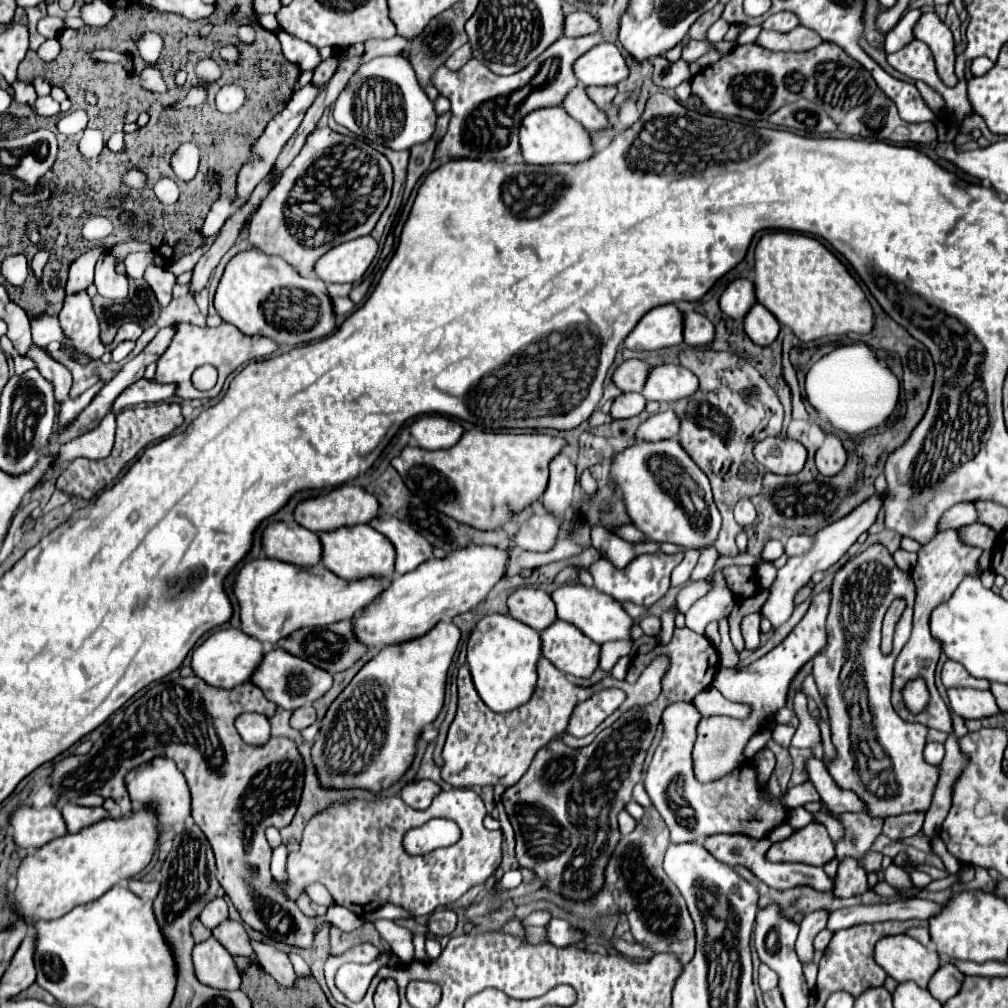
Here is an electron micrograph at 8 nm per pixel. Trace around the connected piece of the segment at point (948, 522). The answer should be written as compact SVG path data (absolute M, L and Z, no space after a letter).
M960 503L960 505L952 505L938 521L938 531L946 531L946 529L960 529L964 525L970 525L976 521L976 513L974 513L974 505L972 503Z

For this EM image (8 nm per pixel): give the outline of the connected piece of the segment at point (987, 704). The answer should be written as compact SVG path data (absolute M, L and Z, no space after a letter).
M950 687L948 689L950 709L964 719L980 719L986 715L1000 713L994 695L974 687Z

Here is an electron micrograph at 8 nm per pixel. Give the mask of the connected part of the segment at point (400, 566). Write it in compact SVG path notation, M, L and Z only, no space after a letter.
M376 517L368 523L372 529L382 533L396 549L396 575L404 575L408 571L414 571L422 561L432 557L432 545L414 531L408 523L402 523L394 517Z

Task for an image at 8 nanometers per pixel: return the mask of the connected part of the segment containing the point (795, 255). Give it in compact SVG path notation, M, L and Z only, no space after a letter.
M774 231L760 237L754 251L754 293L780 325L792 329L800 341L826 335L870 333L874 313L864 291L846 267L814 237Z

